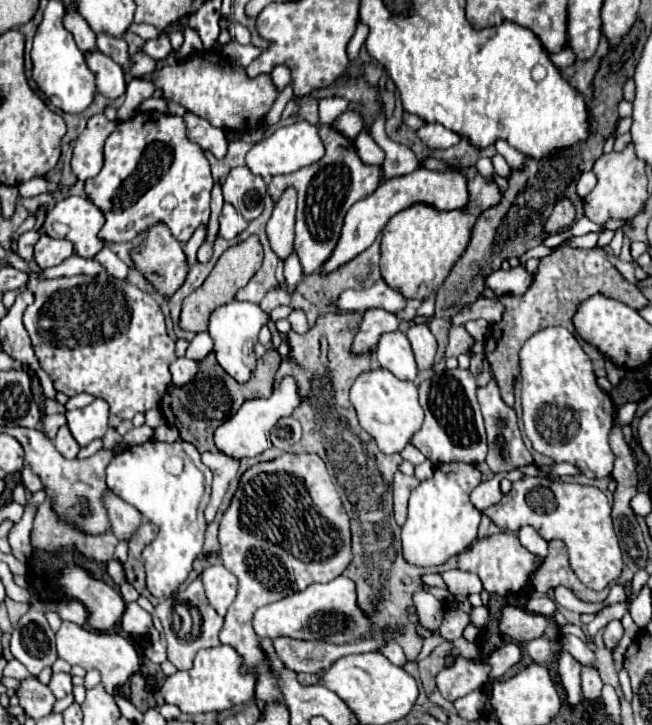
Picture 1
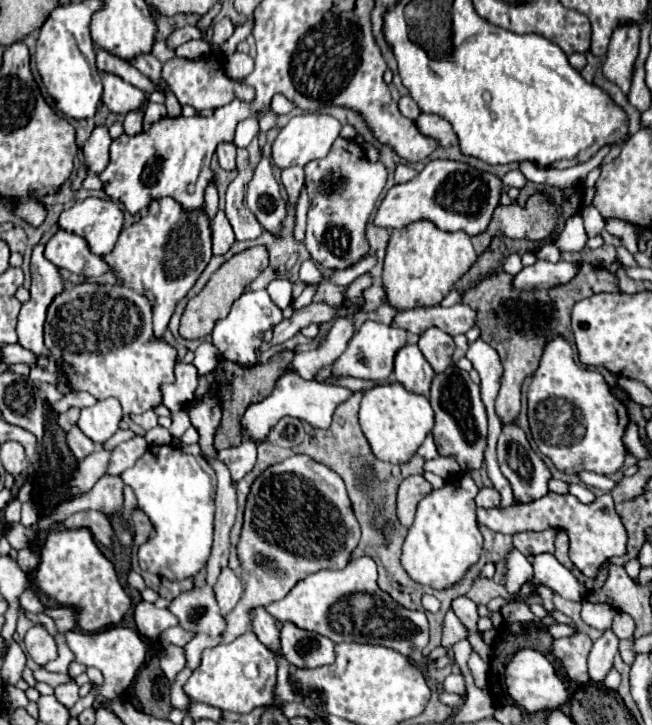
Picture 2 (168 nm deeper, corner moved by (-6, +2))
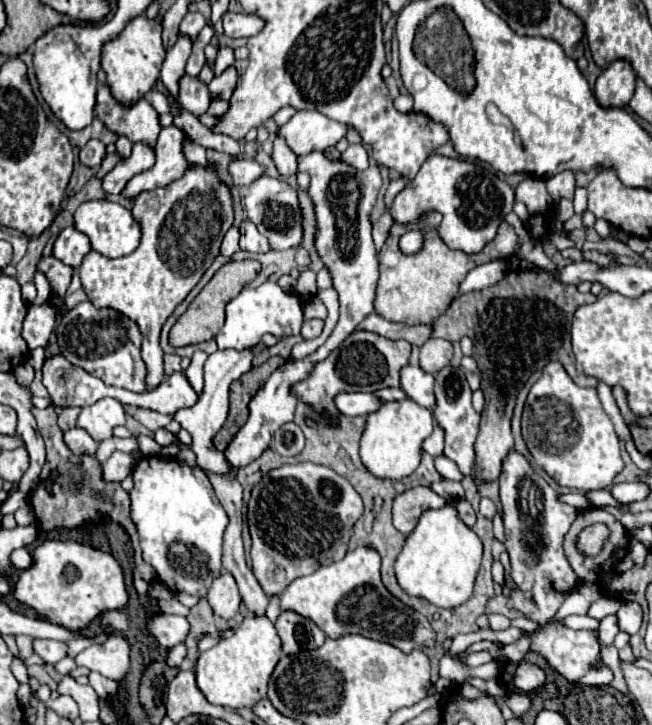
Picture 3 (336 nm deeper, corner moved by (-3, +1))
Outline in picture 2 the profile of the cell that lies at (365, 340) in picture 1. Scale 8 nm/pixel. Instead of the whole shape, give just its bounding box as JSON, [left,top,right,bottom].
[332,322,406,382]

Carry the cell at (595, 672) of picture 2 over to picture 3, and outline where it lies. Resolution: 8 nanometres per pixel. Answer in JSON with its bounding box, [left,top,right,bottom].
[597,615,619,647]

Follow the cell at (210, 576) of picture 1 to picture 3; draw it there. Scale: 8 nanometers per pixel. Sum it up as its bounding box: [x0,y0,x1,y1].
[207,571,241,619]

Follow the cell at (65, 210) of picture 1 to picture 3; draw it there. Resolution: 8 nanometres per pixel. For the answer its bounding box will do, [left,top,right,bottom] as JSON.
[75,199,141,257]

